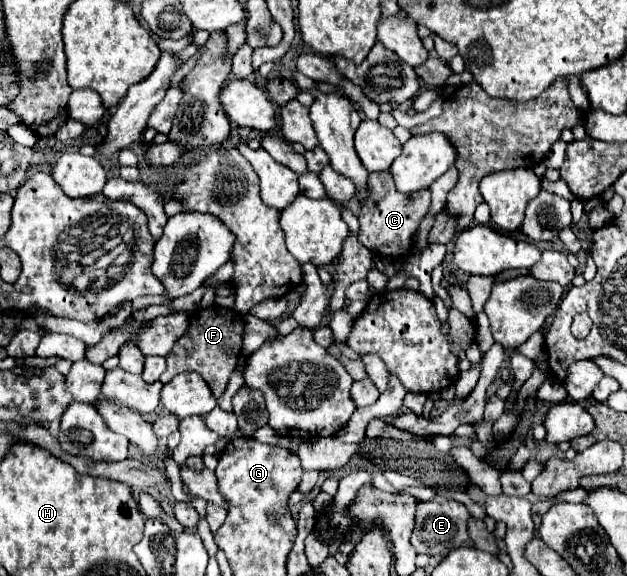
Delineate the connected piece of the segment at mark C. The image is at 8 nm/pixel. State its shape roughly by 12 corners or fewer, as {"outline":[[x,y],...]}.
{"outline":[[390,171],[370,173],[358,241],[400,259],[414,245],[430,191],[396,191]]}

